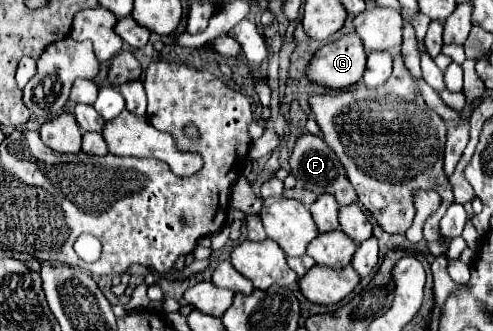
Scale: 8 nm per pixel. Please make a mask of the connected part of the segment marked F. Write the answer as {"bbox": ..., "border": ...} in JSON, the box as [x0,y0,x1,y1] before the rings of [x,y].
{"bbox":[289,133,357,205],"border":[[[305,133],[303,137],[299,137],[299,141],[295,143],[293,153],[289,157],[289,165],[291,165],[291,173],[295,175],[295,179],[305,189],[315,191],[317,195],[331,193],[331,195],[335,195],[335,199],[337,199],[339,205],[351,205],[351,203],[357,201],[357,193],[351,187],[349,179],[347,179],[347,175],[343,171],[343,165],[339,163],[337,155],[327,147],[327,143],[321,137],[315,137],[315,135],[309,135],[309,133]]]}

